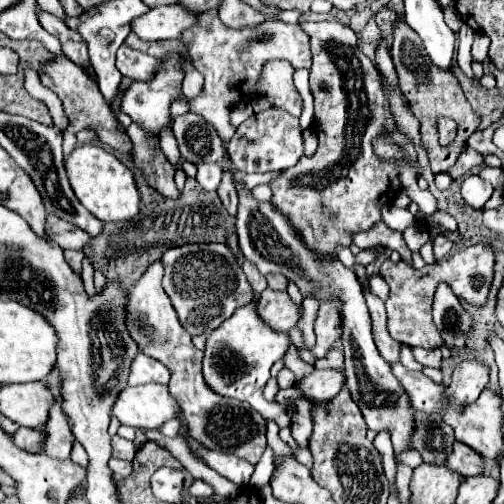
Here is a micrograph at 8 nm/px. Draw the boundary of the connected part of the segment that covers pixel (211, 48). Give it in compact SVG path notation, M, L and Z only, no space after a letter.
M212 9L198 15L198 23L192 29L184 31L181 39L188 47L195 69L204 75L204 87L202 93L194 99L186 99L184 95L178 99L186 101L192 113L198 113L206 121L210 121L224 141L230 141L234 133L234 127L228 121L230 109L238 103L249 102L257 97L256 81L260 77L264 61L286 59L294 67L306 69L312 65L308 35L298 25L288 25L276 19L266 19L254 29L232 29L218 19L218 9Z

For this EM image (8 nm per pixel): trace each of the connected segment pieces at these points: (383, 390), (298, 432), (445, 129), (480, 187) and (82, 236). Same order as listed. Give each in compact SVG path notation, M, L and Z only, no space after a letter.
M238 183L238 213L236 213L236 231L238 245L242 255L252 261L262 275L266 273L282 273L286 279L294 281L302 293L316 293L320 299L330 295L338 295L344 301L344 325L342 325L342 343L346 355L346 387L360 407L368 429L374 431L390 431L394 455L402 451L410 451L412 433L414 433L414 407L410 403L408 393L404 393L400 381L394 377L392 367L380 357L370 331L370 313L362 295L360 281L352 269L346 269L338 257L316 257L316 253L308 253L302 241L298 239L296 229L288 223L288 217L276 213L270 203L258 203L250 197L250 191L244 191Z
M298 398L292 408L291 434L301 448L308 448L309 438L313 431L311 403L305 398Z
M444 117L438 121L438 131L440 131L440 145L450 145L452 139L456 137L456 123Z
M468 175L462 183L462 197L468 205L472 205L474 209L482 209L484 203L490 199L492 195L492 185L488 181L484 181L480 175Z
M48 215L48 237L58 243L62 249L84 249L88 243L88 233L84 233L80 227L68 223L68 221L60 221L58 217Z

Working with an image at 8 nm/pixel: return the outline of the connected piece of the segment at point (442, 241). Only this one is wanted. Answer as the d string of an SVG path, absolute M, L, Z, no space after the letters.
M444 235L434 237L432 245L434 245L434 257L436 257L436 259L444 259L444 257L452 251L452 247L454 247L454 243L452 243L450 239L446 239Z

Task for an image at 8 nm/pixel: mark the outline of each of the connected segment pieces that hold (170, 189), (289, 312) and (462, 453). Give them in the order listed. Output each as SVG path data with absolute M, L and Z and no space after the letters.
M138 123L128 127L128 135L134 143L134 163L144 171L146 181L158 189L164 197L178 197L178 189L174 183L174 169L166 155L162 153L160 139L146 133L146 129Z
M270 287L258 295L258 311L268 325L280 331L290 331L304 313L302 305L294 303L286 291L274 291Z
M454 441L452 453L448 455L446 465L448 465L448 469L456 471L462 477L472 477L472 475L480 475L484 471L484 457L478 451L474 451L472 447L468 447L460 441Z

